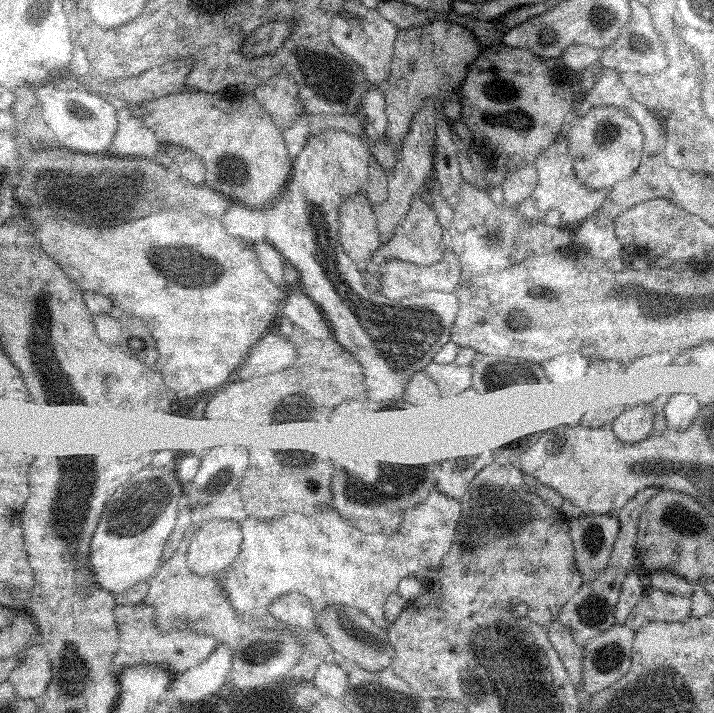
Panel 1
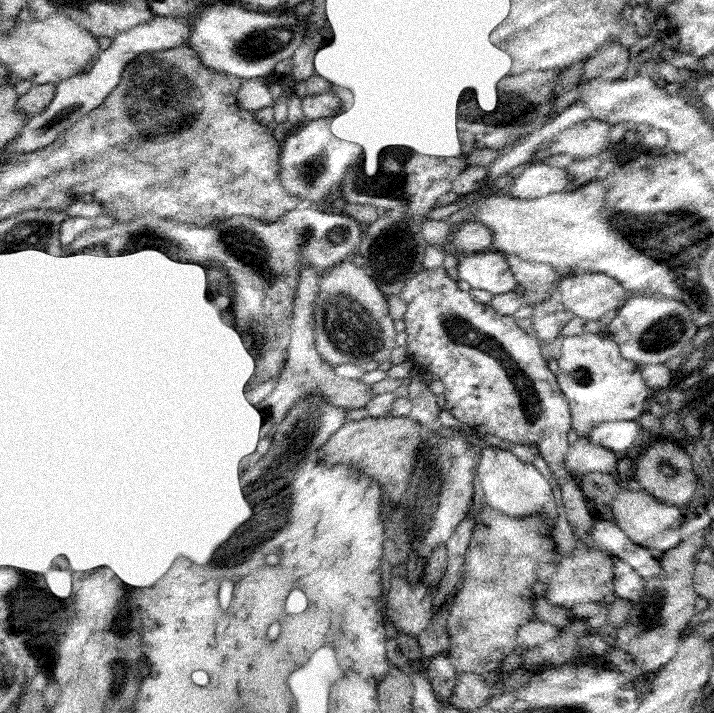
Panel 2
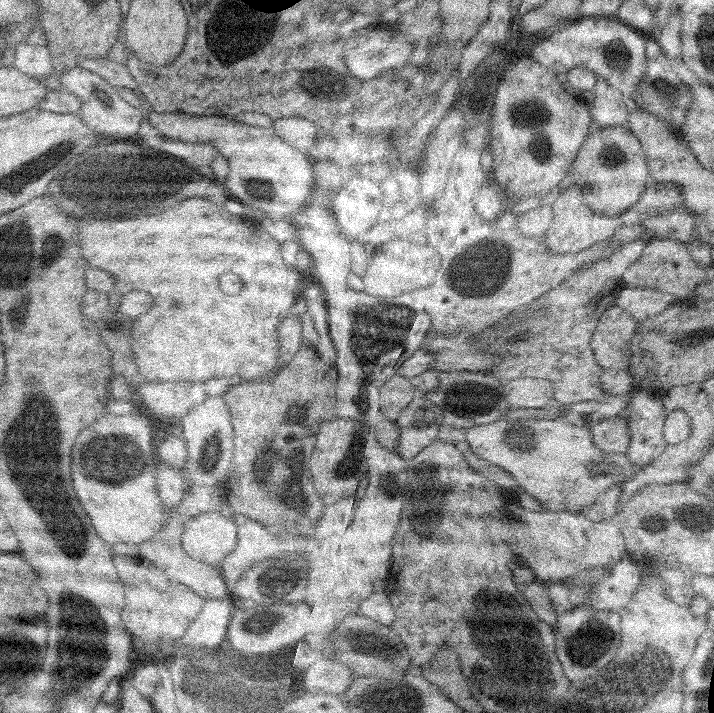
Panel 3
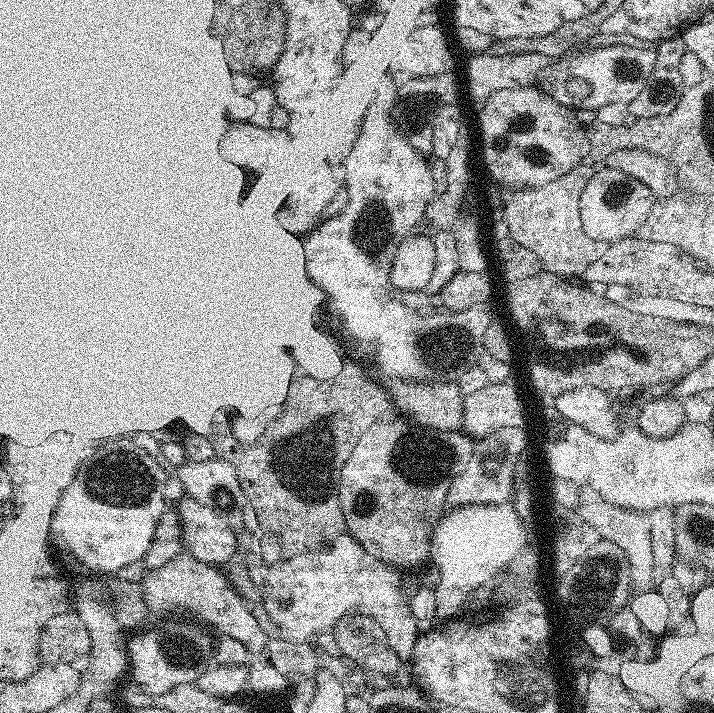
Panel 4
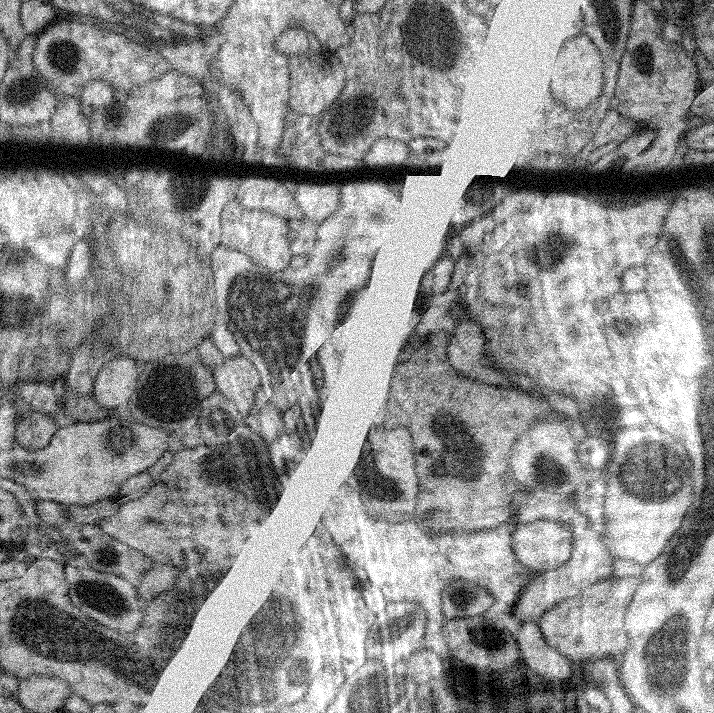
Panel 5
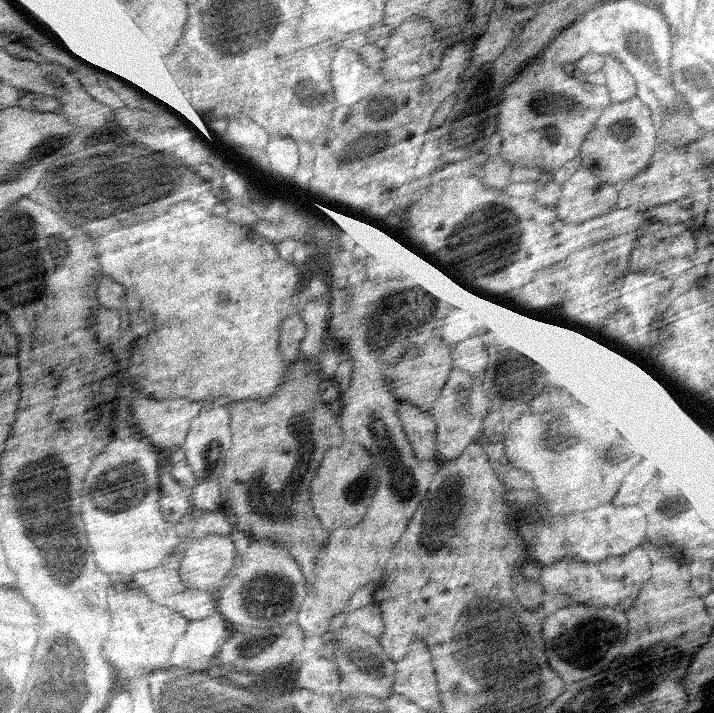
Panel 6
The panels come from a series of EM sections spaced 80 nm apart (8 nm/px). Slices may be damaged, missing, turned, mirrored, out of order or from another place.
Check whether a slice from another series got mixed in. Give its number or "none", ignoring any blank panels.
2

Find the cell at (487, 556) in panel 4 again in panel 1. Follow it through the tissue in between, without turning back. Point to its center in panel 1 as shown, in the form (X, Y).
(290, 569)

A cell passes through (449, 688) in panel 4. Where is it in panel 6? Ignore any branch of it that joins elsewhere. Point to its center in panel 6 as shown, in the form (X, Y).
(446, 581)

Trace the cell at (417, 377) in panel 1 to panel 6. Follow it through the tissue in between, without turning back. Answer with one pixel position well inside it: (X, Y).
(419, 429)

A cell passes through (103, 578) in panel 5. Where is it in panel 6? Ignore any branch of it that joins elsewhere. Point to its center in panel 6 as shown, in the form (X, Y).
(580, 641)

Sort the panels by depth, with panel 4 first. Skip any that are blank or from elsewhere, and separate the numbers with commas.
4, 1, 5, 3, 6

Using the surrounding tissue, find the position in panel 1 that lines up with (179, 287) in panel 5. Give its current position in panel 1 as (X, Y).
(500, 314)

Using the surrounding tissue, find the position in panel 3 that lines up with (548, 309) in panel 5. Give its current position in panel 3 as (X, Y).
(202, 303)

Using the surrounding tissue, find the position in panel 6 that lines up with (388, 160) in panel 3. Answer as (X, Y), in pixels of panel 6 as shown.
(370, 187)

